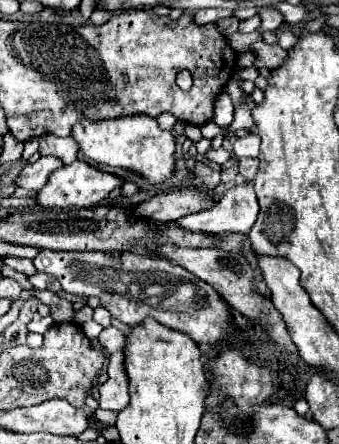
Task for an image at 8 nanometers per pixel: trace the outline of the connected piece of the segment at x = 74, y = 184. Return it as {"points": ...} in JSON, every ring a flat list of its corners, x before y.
{"points":[[73,161,71,165,61,167,59,171,51,173,51,179,47,181,47,185,37,193,37,201,43,207,51,207,51,209,69,209,69,207,93,207,97,205,101,199,109,197,109,193,113,189,119,189,125,183,125,179,99,171,95,167,91,167,85,161]]}

